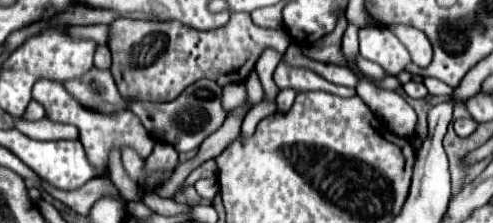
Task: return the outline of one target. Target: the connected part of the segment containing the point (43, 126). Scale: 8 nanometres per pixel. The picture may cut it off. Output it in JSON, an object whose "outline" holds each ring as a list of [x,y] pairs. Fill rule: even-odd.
{"outline":[[[47,117],[39,121],[24,121],[24,119],[22,119],[20,123],[16,123],[16,129],[22,131],[24,135],[28,135],[28,137],[32,137],[32,139],[38,141],[57,141],[61,139],[75,140],[79,137],[69,136],[65,125],[54,123]]]}

